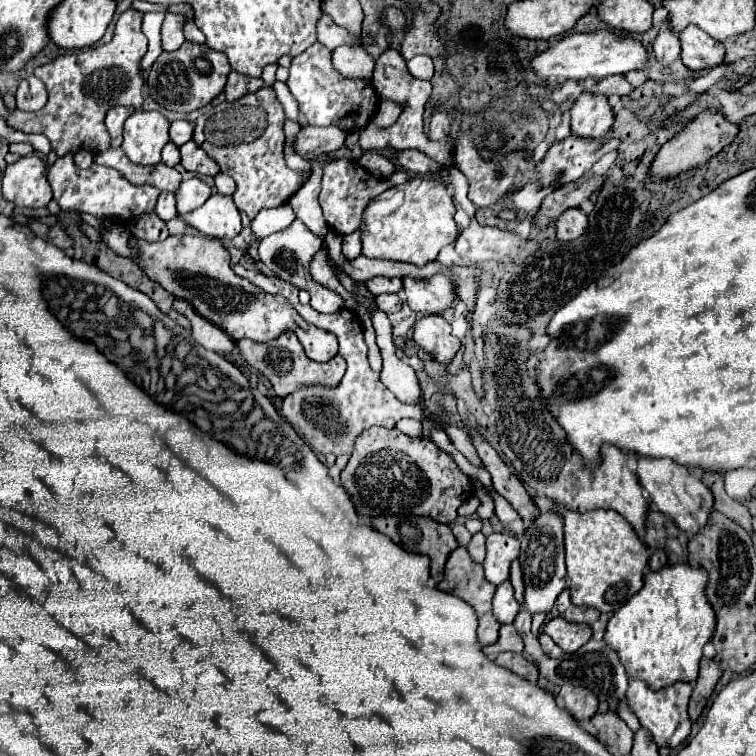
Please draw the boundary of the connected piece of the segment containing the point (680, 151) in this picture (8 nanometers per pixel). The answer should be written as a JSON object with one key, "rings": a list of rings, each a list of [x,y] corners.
{"rings":[[[704,111],[694,121],[684,125],[684,129],[674,135],[668,143],[664,143],[654,157],[650,165],[650,177],[654,179],[670,179],[670,175],[680,175],[682,171],[690,171],[690,167],[698,167],[702,163],[708,163],[716,153],[720,153],[726,145],[732,143],[736,137],[738,127],[730,123],[722,113],[718,111]]]}

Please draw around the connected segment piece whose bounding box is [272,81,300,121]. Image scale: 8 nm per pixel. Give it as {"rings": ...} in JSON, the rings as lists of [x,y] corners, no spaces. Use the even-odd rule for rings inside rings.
{"rings":[[[274,81],[272,89],[276,91],[276,95],[278,95],[278,101],[280,101],[280,103],[282,103],[282,107],[284,107],[284,115],[286,115],[286,119],[290,119],[290,121],[298,121],[298,117],[300,117],[298,103],[296,103],[294,95],[292,95],[292,93],[286,89],[286,83]]]}

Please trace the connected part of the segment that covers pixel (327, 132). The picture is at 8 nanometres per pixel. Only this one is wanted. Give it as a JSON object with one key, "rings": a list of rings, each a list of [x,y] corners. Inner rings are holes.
{"rings":[[[304,125],[296,135],[296,151],[310,159],[320,153],[332,153],[344,145],[344,131],[340,127],[312,127]]]}

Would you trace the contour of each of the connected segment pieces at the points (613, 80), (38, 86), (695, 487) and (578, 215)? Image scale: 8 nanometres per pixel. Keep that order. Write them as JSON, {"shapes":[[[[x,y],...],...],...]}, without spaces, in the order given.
{"shapes":[[[[610,75],[606,79],[586,79],[580,83],[584,93],[592,93],[592,95],[628,95],[632,93],[632,85],[624,79],[624,75]]],[[[28,75],[20,81],[16,91],[16,107],[20,111],[38,111],[44,107],[46,101],[46,87],[34,75]]],[[[640,457],[638,479],[646,493],[650,495],[652,503],[658,507],[658,511],[670,515],[674,523],[678,523],[678,527],[682,527],[682,531],[688,533],[688,537],[694,537],[694,533],[698,533],[708,523],[708,517],[714,511],[714,495],[698,473],[688,471],[686,467],[674,463],[672,459]]],[[[568,209],[556,221],[556,231],[558,231],[556,237],[560,241],[572,241],[572,239],[576,239],[578,235],[584,233],[586,225],[588,225],[588,219],[586,219],[584,211]]]]}

